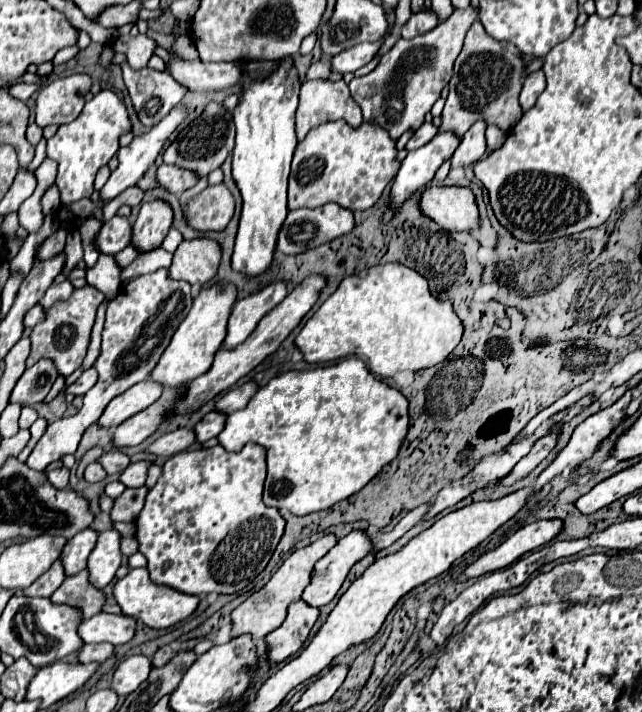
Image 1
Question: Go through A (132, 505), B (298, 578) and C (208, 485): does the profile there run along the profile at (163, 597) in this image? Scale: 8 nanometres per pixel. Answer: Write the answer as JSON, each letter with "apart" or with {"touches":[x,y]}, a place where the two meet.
{"A":"apart","B":"apart","C":{"touches":[169,586]}}

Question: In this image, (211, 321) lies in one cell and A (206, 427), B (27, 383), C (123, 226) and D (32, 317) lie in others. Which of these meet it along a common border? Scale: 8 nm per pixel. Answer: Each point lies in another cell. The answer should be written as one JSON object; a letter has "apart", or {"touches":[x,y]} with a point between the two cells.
{"A":"apart","B":"apart","C":"apart","D":"apart"}

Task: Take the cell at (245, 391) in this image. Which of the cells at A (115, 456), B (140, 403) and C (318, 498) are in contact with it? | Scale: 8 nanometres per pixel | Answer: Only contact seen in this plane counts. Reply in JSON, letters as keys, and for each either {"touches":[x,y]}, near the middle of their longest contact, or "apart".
{"A":"apart","B":"apart","C":{"touches":[246,403]}}

